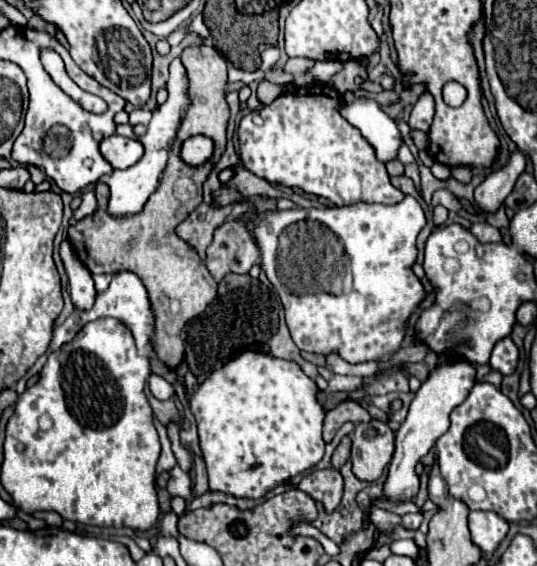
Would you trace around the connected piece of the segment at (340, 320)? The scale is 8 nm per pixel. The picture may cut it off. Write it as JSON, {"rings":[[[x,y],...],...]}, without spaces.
{"rings":[[[405,196],[391,206],[359,202],[343,208],[297,208],[259,214],[253,236],[261,250],[261,268],[267,278],[273,272],[273,284],[283,302],[287,328],[297,348],[323,356],[337,352],[349,364],[393,358],[405,338],[409,316],[427,298],[423,284],[413,274],[417,258],[415,240],[423,226],[425,214],[413,196]]]}

